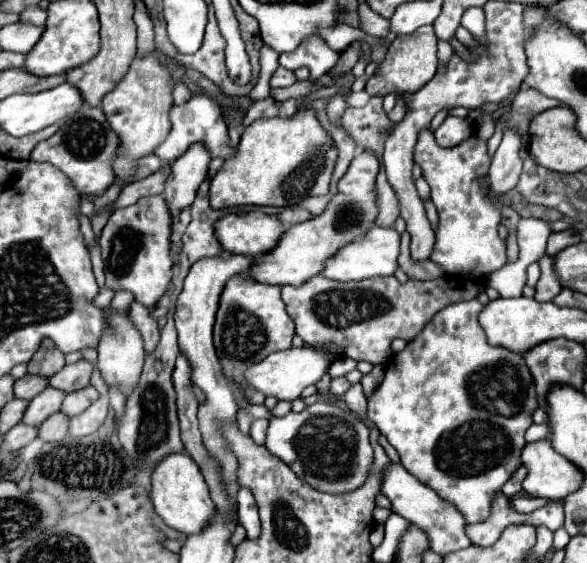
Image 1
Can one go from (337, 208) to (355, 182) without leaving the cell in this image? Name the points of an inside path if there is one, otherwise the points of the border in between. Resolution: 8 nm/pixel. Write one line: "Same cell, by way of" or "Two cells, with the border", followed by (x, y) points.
Same cell, by way of (351, 198)

